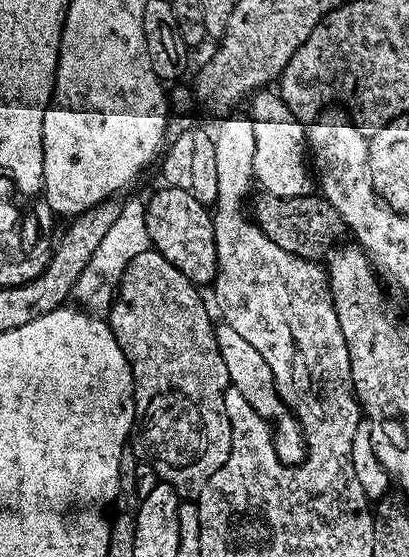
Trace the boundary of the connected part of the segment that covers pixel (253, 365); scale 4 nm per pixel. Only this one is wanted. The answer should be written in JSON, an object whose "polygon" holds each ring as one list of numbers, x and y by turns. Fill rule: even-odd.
{"polygon":[[220,324,215,327,215,331,218,352,222,352,231,389,242,392,246,404,250,404,250,408,254,408,258,416,268,421,272,428,272,443,278,460,282,460,287,466,297,466,304,459,306,449,304,431,301,430,296,415,281,400,280,393,276,390,276,381,270,372,270,364,266,364,266,360,262,360,262,352,258,352,258,348,254,348,254,344,248,343,244,337,238,336,234,328]]}

